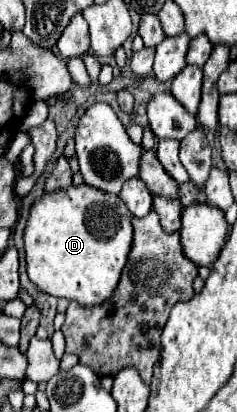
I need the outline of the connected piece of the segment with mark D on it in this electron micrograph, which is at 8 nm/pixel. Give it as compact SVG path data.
M86 183L70 185L68 189L60 189L56 193L44 193L30 207L30 217L24 229L24 249L28 263L30 281L48 295L64 297L70 301L78 301L84 307L94 307L106 301L118 285L120 271L126 265L130 245L132 245L132 215L128 207L118 195L104 193Z

